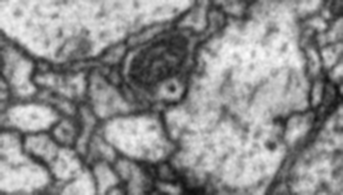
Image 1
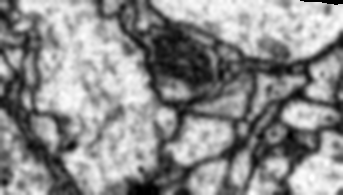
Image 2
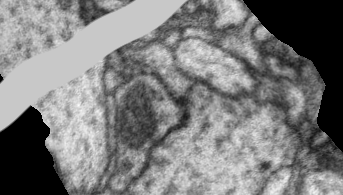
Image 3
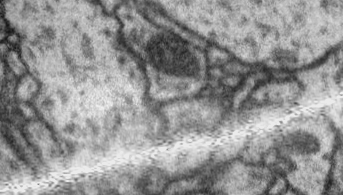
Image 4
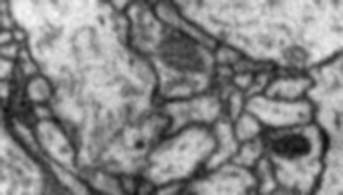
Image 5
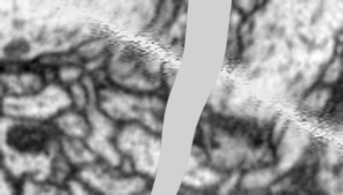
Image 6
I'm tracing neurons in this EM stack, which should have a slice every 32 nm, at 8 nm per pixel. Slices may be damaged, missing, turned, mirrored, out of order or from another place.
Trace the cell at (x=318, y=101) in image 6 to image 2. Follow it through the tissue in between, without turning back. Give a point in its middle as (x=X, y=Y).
(x=31, y=75)

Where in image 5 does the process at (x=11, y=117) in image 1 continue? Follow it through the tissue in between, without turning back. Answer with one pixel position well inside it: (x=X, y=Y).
(x=272, y=113)

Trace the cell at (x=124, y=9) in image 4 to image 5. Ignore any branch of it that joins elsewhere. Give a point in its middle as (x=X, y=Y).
(x=185, y=68)

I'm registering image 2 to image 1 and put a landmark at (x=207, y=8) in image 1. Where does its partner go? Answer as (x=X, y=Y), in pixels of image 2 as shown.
(x=135, y=8)

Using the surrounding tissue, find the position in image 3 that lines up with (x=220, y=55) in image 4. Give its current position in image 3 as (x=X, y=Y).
(x=110, y=78)

